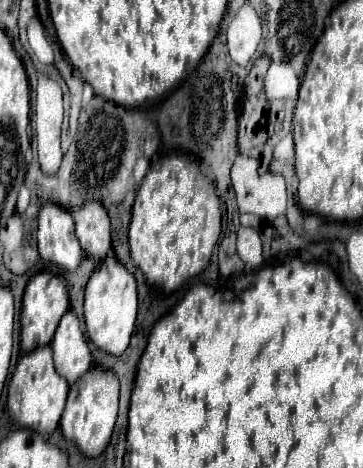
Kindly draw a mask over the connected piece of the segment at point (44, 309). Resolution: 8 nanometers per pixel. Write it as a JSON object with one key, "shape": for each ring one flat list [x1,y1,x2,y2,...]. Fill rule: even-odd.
{"shape":[[38,272,34,274,24,290,24,300,22,300,22,314,20,314,20,324,22,324,22,332,20,332,20,346,24,352,30,352,38,346,50,344,54,330,60,322,60,318,64,316,64,312,70,308,70,300,68,300,68,282,64,276,60,274,50,274,50,272]]}

